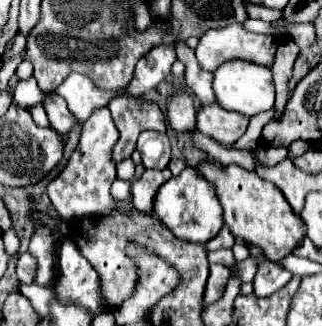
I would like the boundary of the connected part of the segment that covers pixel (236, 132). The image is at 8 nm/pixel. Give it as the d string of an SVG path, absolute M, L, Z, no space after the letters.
M216 102L208 106L200 106L198 110L196 128L224 146L234 144L246 132L246 126L248 126L248 118L244 114L224 110Z

